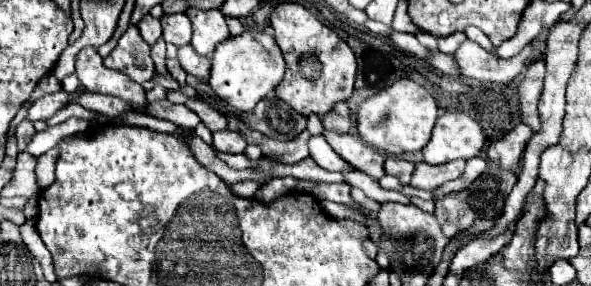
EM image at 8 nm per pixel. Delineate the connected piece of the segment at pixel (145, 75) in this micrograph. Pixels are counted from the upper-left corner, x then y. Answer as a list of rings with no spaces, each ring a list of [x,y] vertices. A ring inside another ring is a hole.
[[[130,24],[130,28],[122,34],[112,54],[104,58],[104,66],[128,74],[138,84],[152,80],[156,74],[156,66],[150,58],[150,46],[144,42],[134,24]]]

